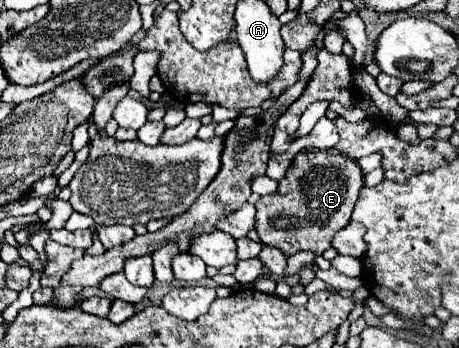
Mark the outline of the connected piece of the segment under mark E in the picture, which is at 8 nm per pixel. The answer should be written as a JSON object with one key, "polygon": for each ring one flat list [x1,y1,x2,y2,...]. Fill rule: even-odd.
{"polygon":[[303,149,295,155,291,169,279,181,279,189,273,195,261,197,255,203,255,229,265,245,277,247,285,257,299,251,313,251,321,255,331,247,333,235,343,229,349,219,359,191,363,187,363,171,351,157,339,157,339,153,327,153,317,149]]}

